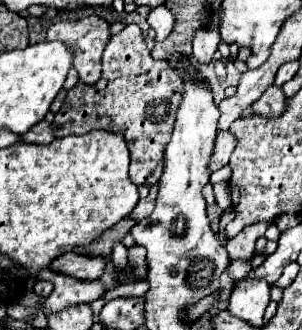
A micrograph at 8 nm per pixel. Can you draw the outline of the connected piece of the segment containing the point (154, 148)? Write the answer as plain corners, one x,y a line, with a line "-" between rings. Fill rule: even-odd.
128,23
120,33
112,35
102,53
102,77
96,85
76,83
54,117
54,135
84,135
92,129
122,133
130,149
130,179
136,185
152,185
164,169
164,149
170,141
176,107
182,95
182,77
168,61
154,61
142,31
136,23

